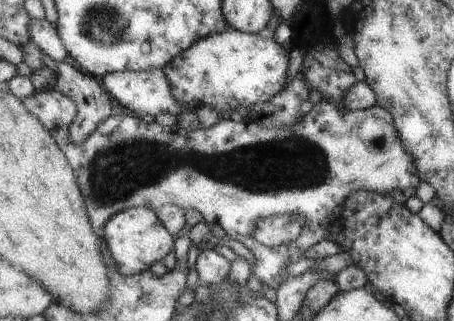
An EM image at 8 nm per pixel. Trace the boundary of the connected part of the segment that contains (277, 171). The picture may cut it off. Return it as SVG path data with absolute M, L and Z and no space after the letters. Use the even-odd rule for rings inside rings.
M50 88L49 90L36 91L34 95L22 99L22 102L26 104L26 108L30 110L30 113L34 114L34 116L36 116L42 122L42 126L44 126L44 128L46 128L46 130L52 134L52 138L56 140L56 144L60 146L60 150L62 150L62 152L66 154L66 158L69 159L71 166L74 168L74 174L77 176L78 186L82 192L84 204L86 204L88 218L90 218L92 226L94 226L98 232L100 232L116 214L133 207L147 207L158 211L160 208L162 208L162 206L177 205L186 210L200 210L200 212L204 214L205 222L208 226L218 224L220 227L224 228L226 232L228 232L231 239L240 241L252 252L255 261L252 264L251 273L254 274L254 276L256 276L260 282L275 291L282 286L282 282L284 282L286 278L290 278L290 275L288 275L288 272L286 272L286 267L289 264L300 260L302 254L304 254L304 252L306 252L306 250L308 250L308 248L311 246L318 244L318 242L322 240L328 239L330 232L332 232L332 224L337 221L336 210L338 210L338 208L342 208L342 204L346 202L346 198L350 198L350 194L352 194L352 192L356 192L356 190L368 190L368 192L371 193L384 195L390 194L394 200L397 200L398 203L404 205L408 198L415 196L416 190L418 190L418 186L420 186L420 182L423 182L421 174L418 172L416 162L414 162L414 158L410 156L410 152L406 150L406 146L404 146L402 138L398 138L398 140L396 140L396 144L394 144L394 148L390 150L389 154L374 154L374 152L370 152L370 150L366 150L366 148L362 146L362 140L360 140L358 132L360 132L360 124L362 124L366 118L370 118L370 116L380 116L380 118L394 120L392 114L390 114L388 110L385 110L384 107L380 107L378 105L364 110L344 111L332 102L321 100L309 113L306 114L304 118L299 118L292 128L262 128L261 126L258 126L256 122L252 122L248 119L243 120L241 123L236 123L232 122L228 115L226 115L220 116L219 121L210 128L198 128L192 132L188 132L188 130L184 129L178 124L171 126L162 126L160 123L156 122L146 124L146 122L144 122L144 120L142 120L142 118L140 118L138 115L131 114L127 110L118 109L118 111L111 118L108 118L108 120L106 120L106 122L104 122L96 130L96 132L94 132L94 134L90 134L86 140L83 140L82 143L78 144L76 142L72 142L72 138L70 138L70 126L78 114L78 106L76 105L76 102L70 98L70 96L63 94L60 91L60 88ZM280 214L300 214L300 216L304 216L304 218L306 218L306 226L304 226L304 230L302 230L300 238L298 238L298 240L294 240L292 243L288 242L288 244L276 247L268 247L258 242L258 240L254 238L254 232L256 230L256 226L258 226L258 222L260 222L262 218L278 216Z

